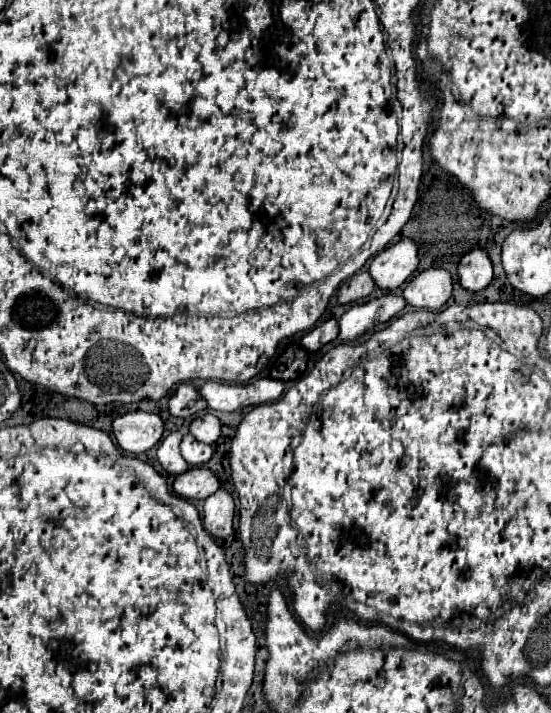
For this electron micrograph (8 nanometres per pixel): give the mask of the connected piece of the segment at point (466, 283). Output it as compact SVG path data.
M476 248L462 256L458 264L458 278L466 290L478 292L492 280L492 260L486 250Z

